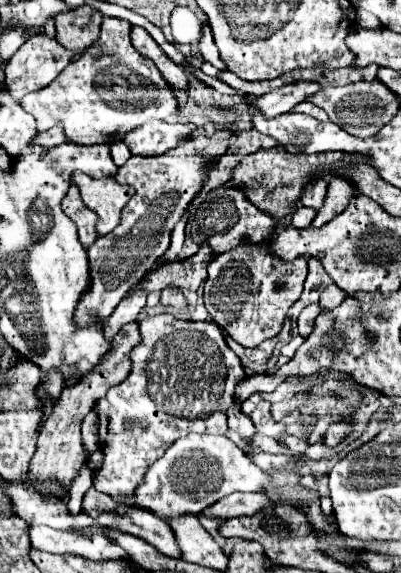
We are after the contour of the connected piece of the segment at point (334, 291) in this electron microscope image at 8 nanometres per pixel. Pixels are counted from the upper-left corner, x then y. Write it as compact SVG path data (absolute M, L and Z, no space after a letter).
M330 284L322 294L320 294L320 312L326 312L326 310L334 310L336 306L342 304L342 300L346 298L346 294L336 286L336 284Z

